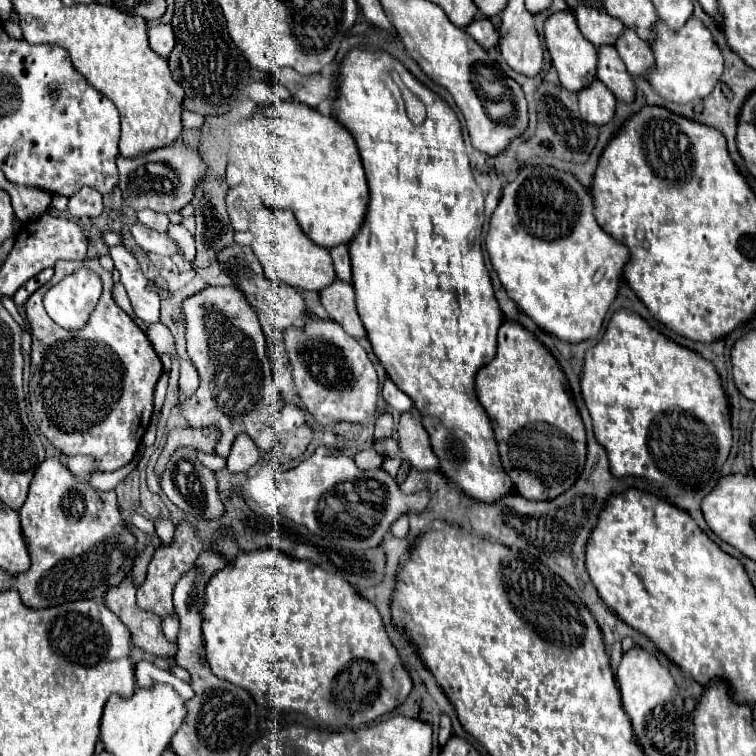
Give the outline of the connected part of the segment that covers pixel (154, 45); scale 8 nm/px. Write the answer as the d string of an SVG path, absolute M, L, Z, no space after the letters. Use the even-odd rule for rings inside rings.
M155 25L149 29L149 43L151 49L155 53L159 53L161 57L169 57L173 45L175 45L175 33L171 29L171 25Z

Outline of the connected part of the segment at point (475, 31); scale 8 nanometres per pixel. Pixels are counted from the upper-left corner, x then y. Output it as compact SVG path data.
M475 19L467 29L465 29L485 51L497 47L497 27L489 19Z

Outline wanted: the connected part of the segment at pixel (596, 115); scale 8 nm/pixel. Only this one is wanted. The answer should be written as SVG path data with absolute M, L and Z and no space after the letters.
M597 79L587 91L579 91L579 109L583 121L591 125L607 125L615 115L615 95Z

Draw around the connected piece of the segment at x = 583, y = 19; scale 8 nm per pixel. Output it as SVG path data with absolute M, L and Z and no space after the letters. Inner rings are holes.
M579 7L575 9L577 25L587 41L591 41L595 47L601 45L615 45L615 41L621 37L625 25L611 17L605 9L587 9Z

